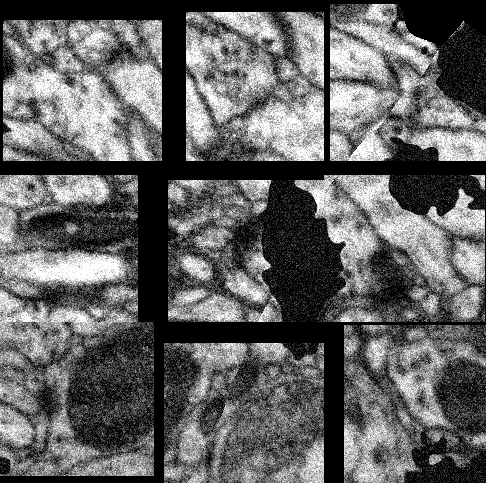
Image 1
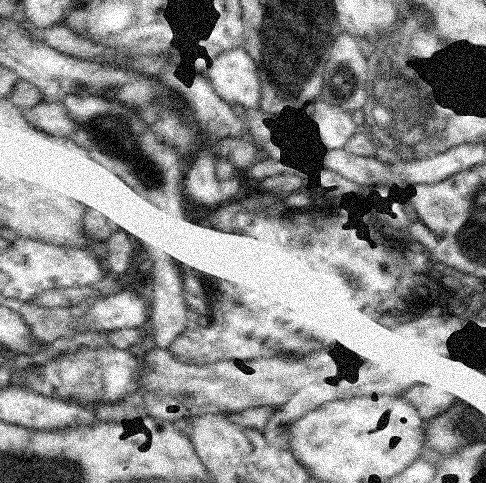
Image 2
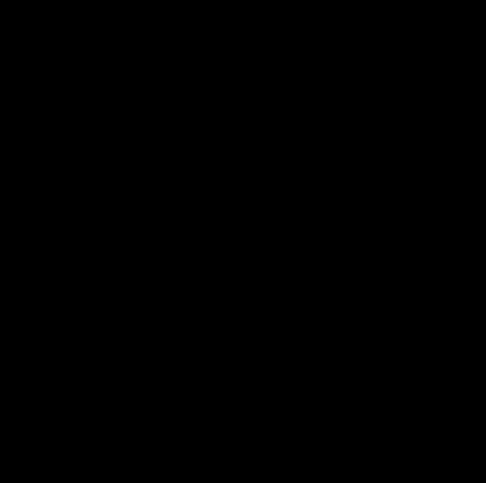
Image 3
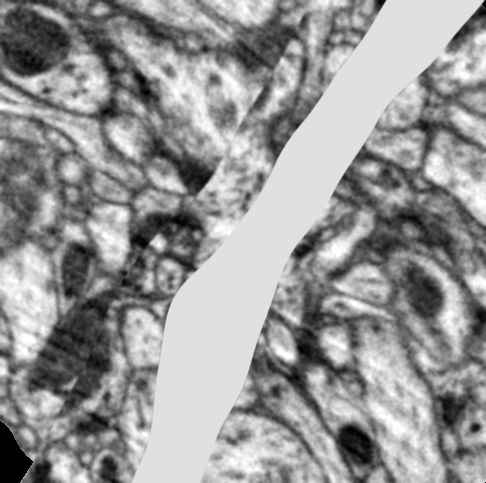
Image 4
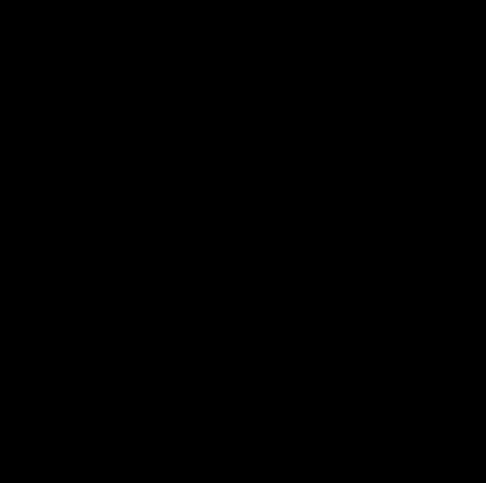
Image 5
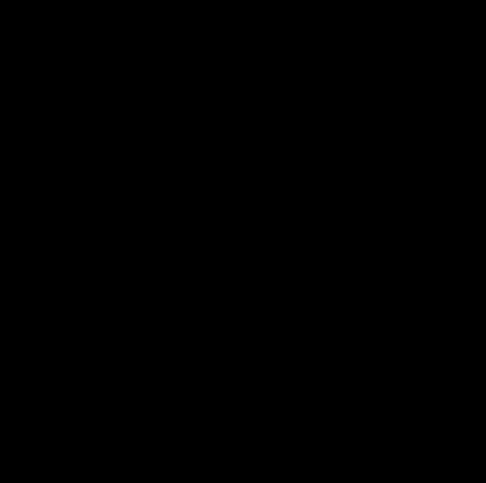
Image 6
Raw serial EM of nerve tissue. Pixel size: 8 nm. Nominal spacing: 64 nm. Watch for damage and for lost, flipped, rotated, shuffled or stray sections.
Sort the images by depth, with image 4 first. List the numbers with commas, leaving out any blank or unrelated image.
4, 2, 1

